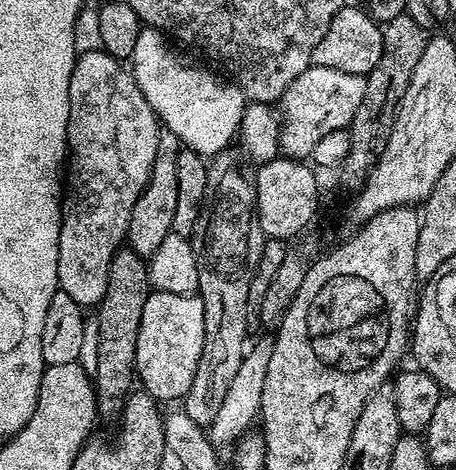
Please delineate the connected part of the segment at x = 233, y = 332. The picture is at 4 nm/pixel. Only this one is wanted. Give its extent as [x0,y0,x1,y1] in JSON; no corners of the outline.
[182,154,266,426]

